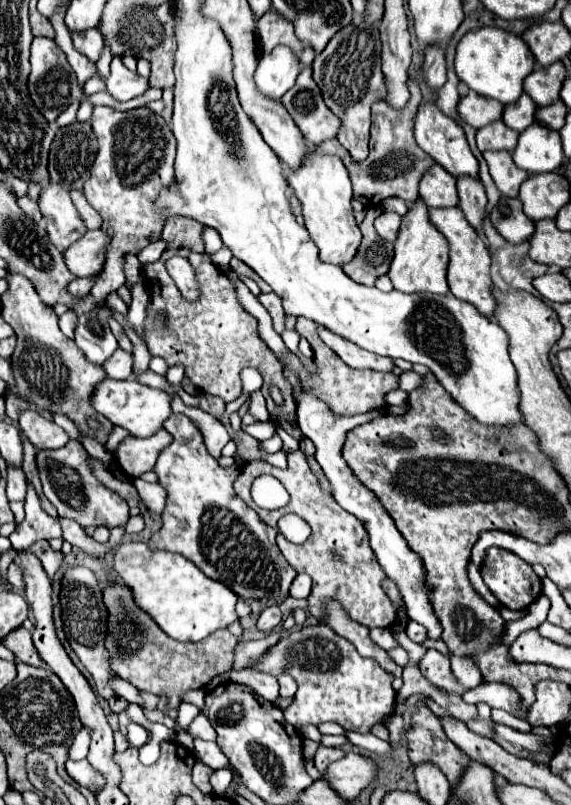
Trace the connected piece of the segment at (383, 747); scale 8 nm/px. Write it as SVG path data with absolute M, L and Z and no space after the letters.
M345 732L345 738L353 744L353 746L361 746L365 750L371 750L375 754L389 754L391 746L389 742L379 740L373 734L359 734L359 732Z

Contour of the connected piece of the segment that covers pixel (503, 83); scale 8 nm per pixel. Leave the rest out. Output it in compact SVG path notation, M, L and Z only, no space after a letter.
M481 28L467 32L457 44L455 72L475 92L487 98L495 98L501 104L513 104L523 94L523 80L531 74L535 58L521 36L505 32L501 28Z

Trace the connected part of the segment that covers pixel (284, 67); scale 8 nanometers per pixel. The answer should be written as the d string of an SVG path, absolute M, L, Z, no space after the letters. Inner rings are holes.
M277 46L267 56L261 56L255 70L255 82L265 96L281 100L281 96L295 84L299 72L301 64L297 54L287 46Z

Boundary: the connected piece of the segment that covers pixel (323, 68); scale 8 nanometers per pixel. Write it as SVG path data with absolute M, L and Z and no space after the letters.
M367 22L359 26L349 24L341 28L313 60L313 80L321 88L325 104L335 116L341 118L343 126L337 134L337 140L351 152L353 160L367 158L369 144L369 124L371 124L371 104L387 98L387 88L379 64L379 30Z

